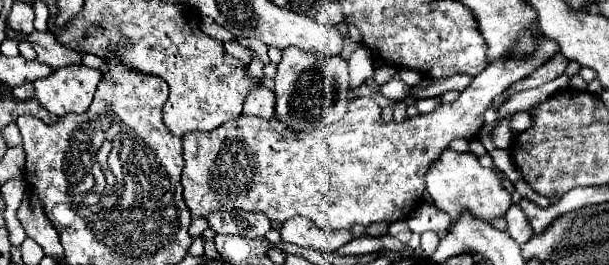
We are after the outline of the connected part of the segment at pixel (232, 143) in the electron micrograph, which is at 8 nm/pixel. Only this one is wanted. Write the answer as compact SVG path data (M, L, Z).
M543 37L541 45L539 45L539 53L535 53L535 57L531 57L531 61L511 61L511 57L507 57L507 61L493 61L491 65L487 65L485 71L479 73L479 77L473 79L473 83L459 95L459 99L451 105L439 105L439 109L435 109L433 113L427 113L427 115L415 115L415 117L405 117L401 123L397 121L389 121L385 123L381 119L381 109L379 105L373 103L371 97L357 97L355 101L349 103L349 111L345 113L343 119L327 125L327 127L321 127L321 129L313 129L313 131L293 131L289 129L285 123L281 123L277 117L273 119L261 119L261 117L255 117L255 115L241 115L239 119L227 123L227 125L221 125L219 129L211 131L211 133L187 133L187 137L183 137L183 159L185 159L185 169L183 169L183 175L181 175L181 185L185 189L185 203L189 207L189 211L193 215L201 215L201 217L207 217L211 211L215 209L247 209L247 211L263 211L267 213L267 217L271 221L287 221L291 219L291 215L301 215L301 217L307 217L311 219L315 225L319 225L321 229L351 229L353 225L369 225L369 223L375 223L375 221L385 221L385 223L393 223L393 221L399 221L403 217L407 217L419 203L421 203L421 197L425 193L425 185L423 185L423 173L427 171L427 165L439 157L441 149L447 147L453 139L457 137L463 137L463 139L473 139L481 127L483 127L483 113L487 107L491 107L491 101L493 97L497 97L499 93L503 93L511 83L527 77L529 73L533 73L539 65L543 65L545 61L549 61L553 55L557 53L555 49L555 43L553 41L547 41Z

